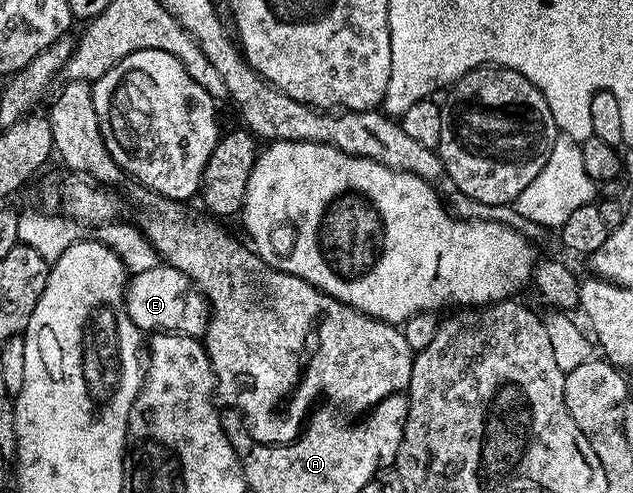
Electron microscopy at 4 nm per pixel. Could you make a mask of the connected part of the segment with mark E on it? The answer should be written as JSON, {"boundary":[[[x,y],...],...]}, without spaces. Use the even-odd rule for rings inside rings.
{"boundary":[[[160,262],[156,266],[152,266],[152,270],[133,273],[127,279],[126,313],[128,318],[132,318],[132,322],[138,327],[138,331],[143,334],[180,332],[183,336],[202,338],[206,335],[206,323],[210,320],[210,305],[206,303],[205,296],[188,274],[176,270],[171,264]]]}

